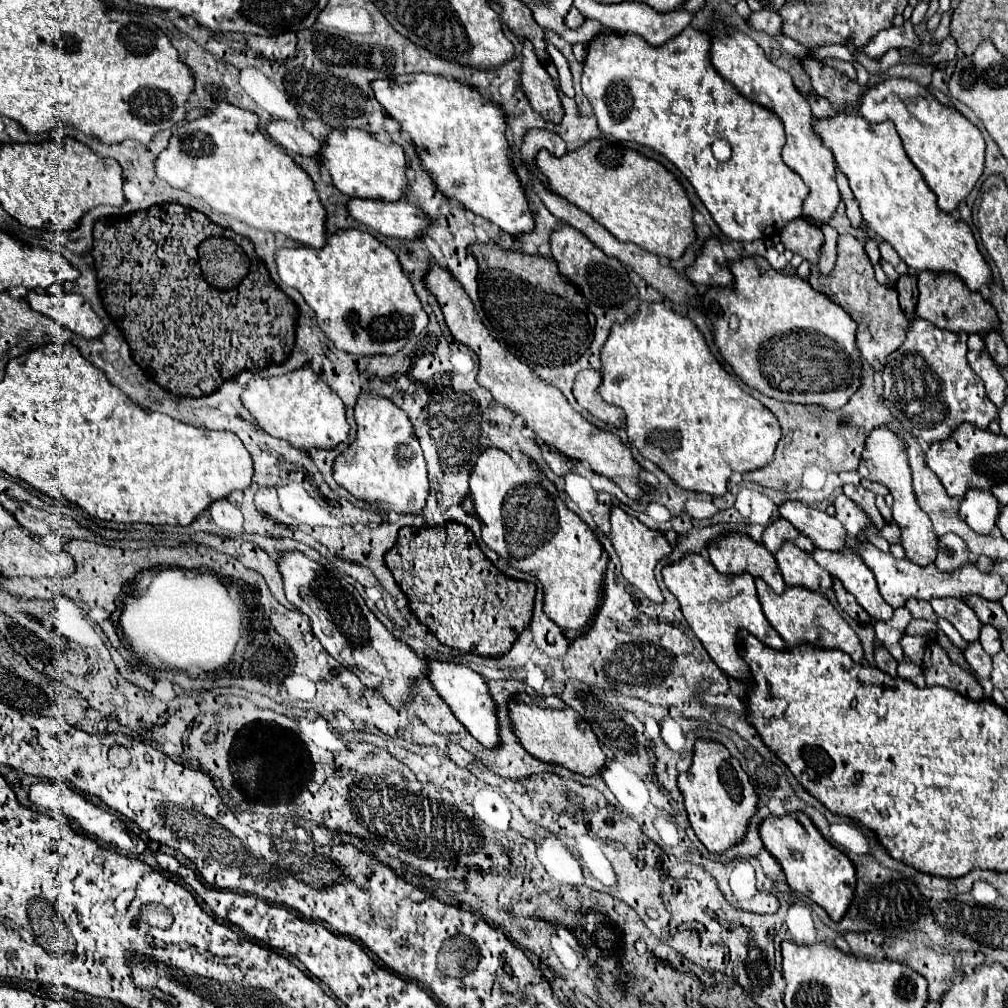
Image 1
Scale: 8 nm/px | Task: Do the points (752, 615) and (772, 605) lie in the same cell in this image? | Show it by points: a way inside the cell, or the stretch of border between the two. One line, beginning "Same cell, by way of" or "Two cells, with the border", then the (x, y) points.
Two cells, with the border (754, 578), (756, 592), (763, 613), (788, 647)

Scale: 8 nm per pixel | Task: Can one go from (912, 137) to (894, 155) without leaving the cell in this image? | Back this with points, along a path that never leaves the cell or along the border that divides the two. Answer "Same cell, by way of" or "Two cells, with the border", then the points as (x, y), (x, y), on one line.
Two cells, with the border (859, 114), (872, 124), (888, 120), (893, 121), (907, 157), (921, 172), (929, 189), (934, 193)

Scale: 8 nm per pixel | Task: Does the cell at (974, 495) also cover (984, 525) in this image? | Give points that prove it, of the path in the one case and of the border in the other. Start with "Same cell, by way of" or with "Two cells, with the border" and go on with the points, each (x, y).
Same cell, by way of (980, 519)

